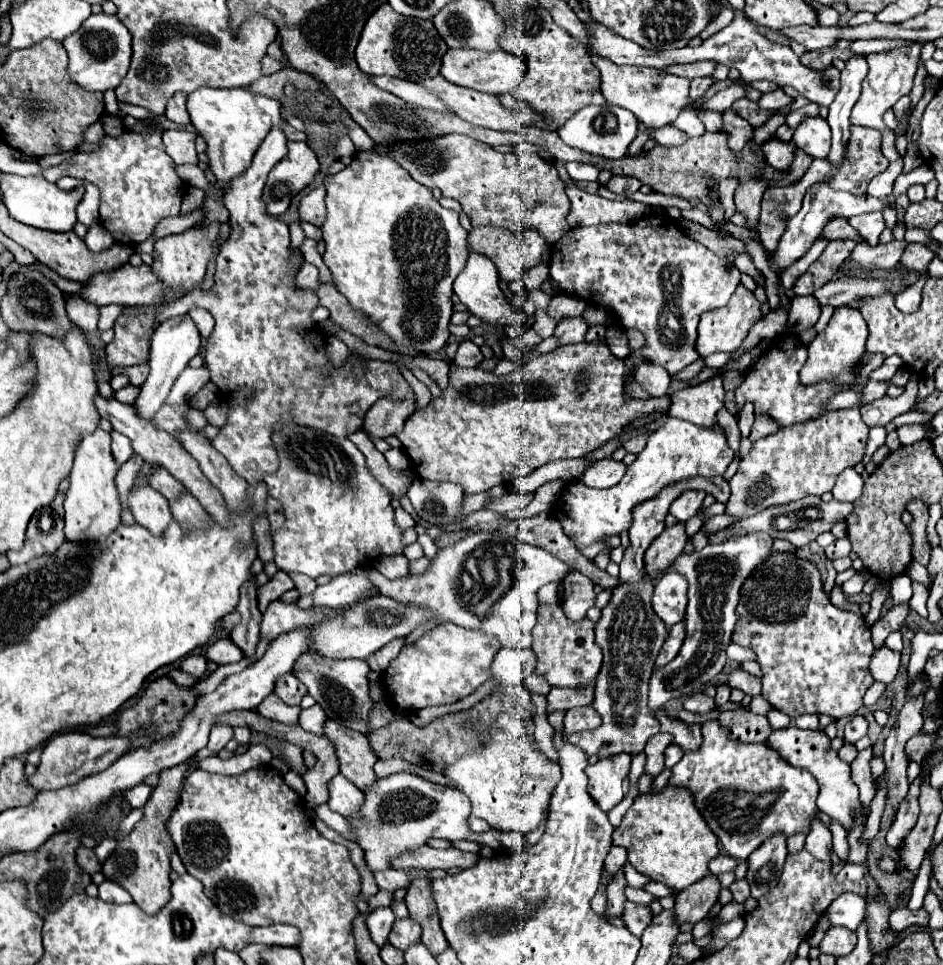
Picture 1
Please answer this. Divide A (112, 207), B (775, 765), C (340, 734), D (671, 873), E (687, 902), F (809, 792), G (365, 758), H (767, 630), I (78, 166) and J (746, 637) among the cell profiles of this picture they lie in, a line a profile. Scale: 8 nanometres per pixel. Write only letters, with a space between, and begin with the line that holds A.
A I
B F
C G
D
E
H J

